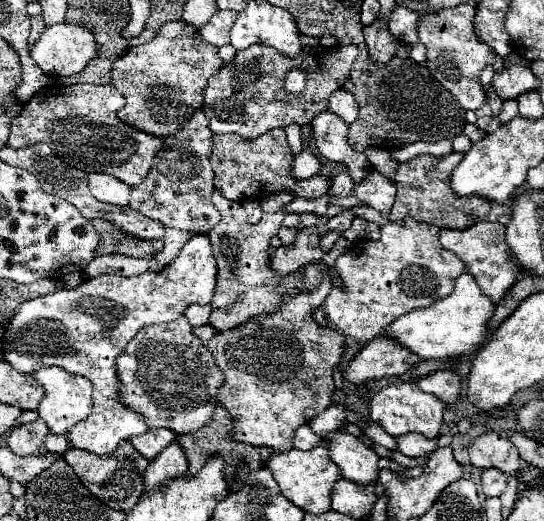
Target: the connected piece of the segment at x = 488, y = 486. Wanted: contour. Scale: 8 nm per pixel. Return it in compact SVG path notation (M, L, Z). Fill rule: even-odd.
M485 469L481 475L481 487L487 497L499 497L505 491L507 475L497 469Z

